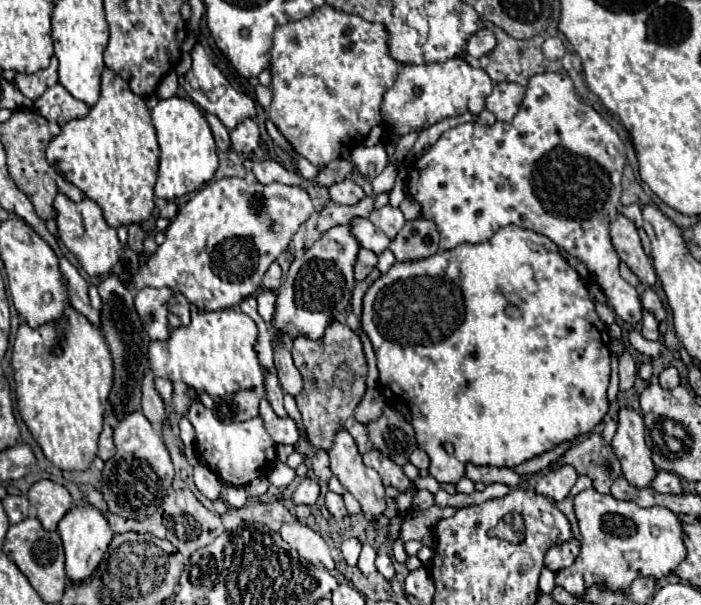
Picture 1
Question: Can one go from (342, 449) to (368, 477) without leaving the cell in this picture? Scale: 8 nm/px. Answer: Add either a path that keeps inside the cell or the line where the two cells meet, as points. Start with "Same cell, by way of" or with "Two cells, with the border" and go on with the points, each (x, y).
Same cell, by way of (351, 467)

